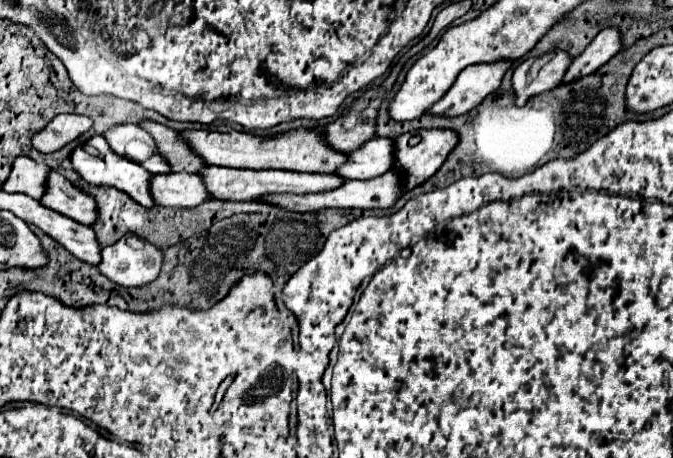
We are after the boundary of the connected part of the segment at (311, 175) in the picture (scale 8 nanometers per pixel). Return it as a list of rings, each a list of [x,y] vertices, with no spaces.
[[[203,166],[199,170],[203,176],[203,184],[207,184],[207,192],[215,198],[223,200],[255,200],[265,194],[317,194],[339,188],[345,180],[339,180],[335,174],[319,174],[319,172],[279,172],[279,170],[245,170],[245,168],[219,168],[219,166]]]

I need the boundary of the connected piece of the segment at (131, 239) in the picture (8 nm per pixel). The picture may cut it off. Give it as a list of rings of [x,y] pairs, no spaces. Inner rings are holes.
[[[123,236],[121,240],[103,248],[101,252],[103,252],[103,260],[97,264],[99,270],[103,272],[103,276],[107,276],[109,280],[113,280],[119,286],[143,286],[143,284],[155,280],[161,270],[159,248],[155,248],[151,242],[147,242],[139,236]]]

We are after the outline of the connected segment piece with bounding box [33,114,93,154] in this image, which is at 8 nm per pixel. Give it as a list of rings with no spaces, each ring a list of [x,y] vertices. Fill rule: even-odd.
[[[57,114],[43,132],[35,132],[33,136],[33,148],[37,148],[43,154],[55,152],[67,142],[75,140],[79,134],[87,132],[91,128],[93,120],[89,116],[79,114]]]

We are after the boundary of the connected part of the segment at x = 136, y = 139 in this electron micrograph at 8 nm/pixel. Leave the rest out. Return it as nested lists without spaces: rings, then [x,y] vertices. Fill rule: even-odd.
[[[121,124],[107,132],[103,132],[103,138],[111,146],[113,152],[119,152],[119,156],[127,156],[129,160],[135,160],[135,164],[143,164],[151,174],[153,172],[169,172],[167,162],[157,152],[155,142],[151,136],[147,136],[145,130],[141,130],[135,124]]]

